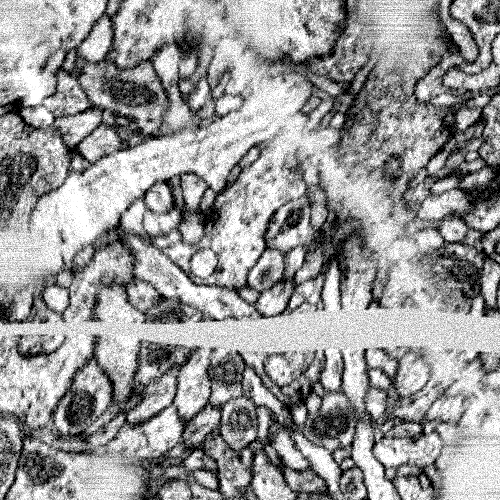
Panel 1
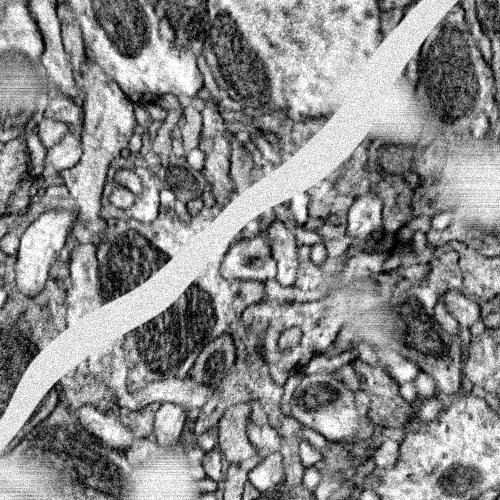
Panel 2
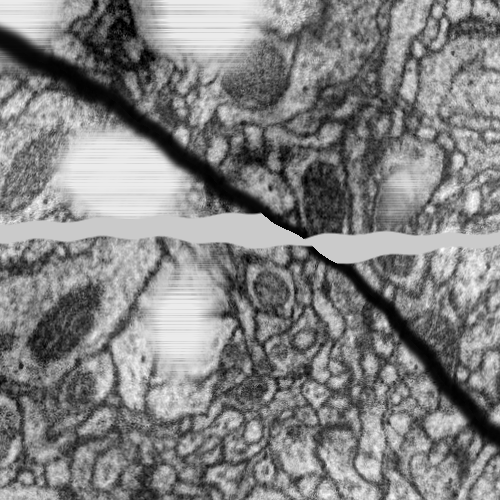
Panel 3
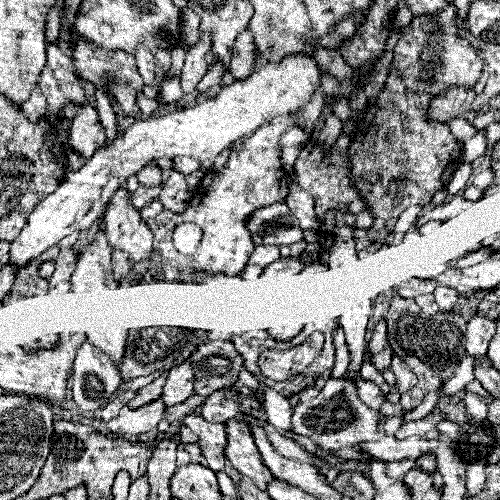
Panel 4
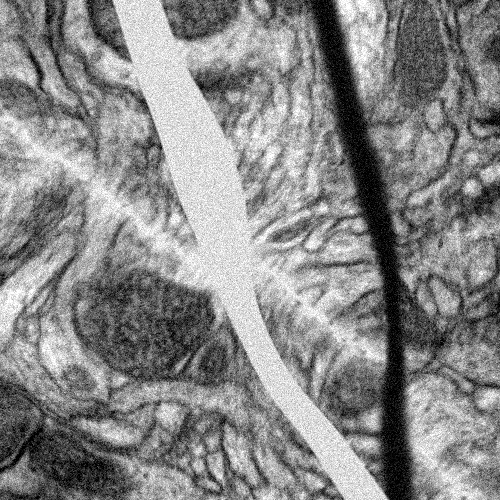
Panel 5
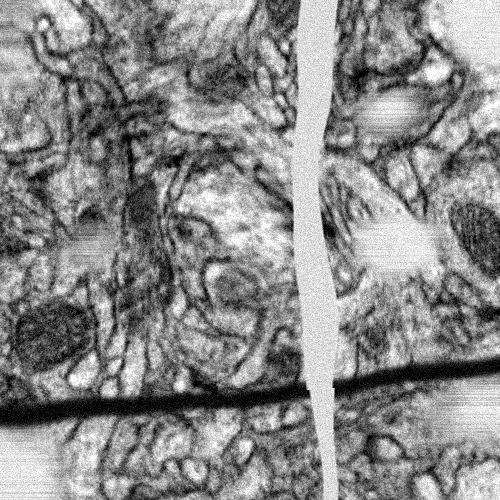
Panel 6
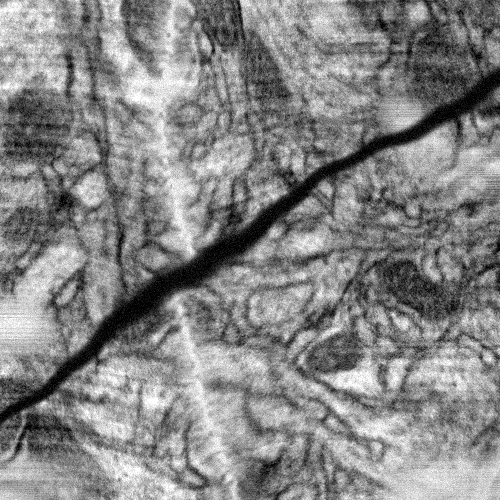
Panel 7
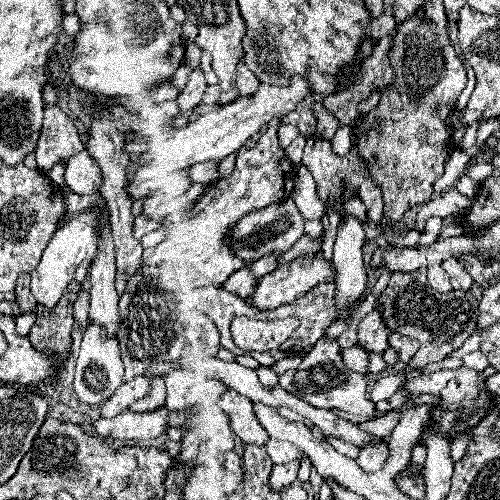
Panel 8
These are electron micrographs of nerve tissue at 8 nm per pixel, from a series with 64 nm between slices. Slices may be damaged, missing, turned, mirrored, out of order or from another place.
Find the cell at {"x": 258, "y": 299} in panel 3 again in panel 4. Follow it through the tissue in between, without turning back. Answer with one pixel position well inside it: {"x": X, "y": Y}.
{"x": 264, "y": 257}

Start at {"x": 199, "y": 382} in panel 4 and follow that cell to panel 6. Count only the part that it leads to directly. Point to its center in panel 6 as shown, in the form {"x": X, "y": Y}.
{"x": 282, "y": 365}

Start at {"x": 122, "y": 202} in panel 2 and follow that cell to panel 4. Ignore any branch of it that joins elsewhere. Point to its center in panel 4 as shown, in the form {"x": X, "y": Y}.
{"x": 144, "y": 196}

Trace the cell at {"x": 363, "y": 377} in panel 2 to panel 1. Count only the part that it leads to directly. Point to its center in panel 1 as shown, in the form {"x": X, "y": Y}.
{"x": 395, "y": 295}

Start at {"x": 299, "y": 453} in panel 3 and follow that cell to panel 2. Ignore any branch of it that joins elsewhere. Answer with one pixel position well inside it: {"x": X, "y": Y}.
{"x": 231, "y": 428}

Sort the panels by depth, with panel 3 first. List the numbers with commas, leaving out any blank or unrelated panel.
3, 6, 1, 4, 8, 7, 5, 2

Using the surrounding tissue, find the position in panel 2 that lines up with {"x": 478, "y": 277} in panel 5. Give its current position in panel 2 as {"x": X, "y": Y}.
{"x": 493, "y": 285}

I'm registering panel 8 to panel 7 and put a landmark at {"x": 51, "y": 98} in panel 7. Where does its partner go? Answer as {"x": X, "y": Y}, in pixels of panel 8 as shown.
{"x": 29, "y": 96}

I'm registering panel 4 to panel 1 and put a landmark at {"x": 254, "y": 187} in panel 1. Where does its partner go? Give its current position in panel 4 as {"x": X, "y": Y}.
{"x": 241, "y": 178}

